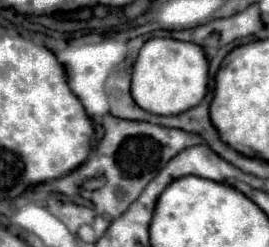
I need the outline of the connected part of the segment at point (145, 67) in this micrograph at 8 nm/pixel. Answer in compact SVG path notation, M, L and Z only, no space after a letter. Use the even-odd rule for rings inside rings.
M149 39L133 65L133 101L153 115L179 115L199 105L207 93L207 59L199 45L177 39Z

